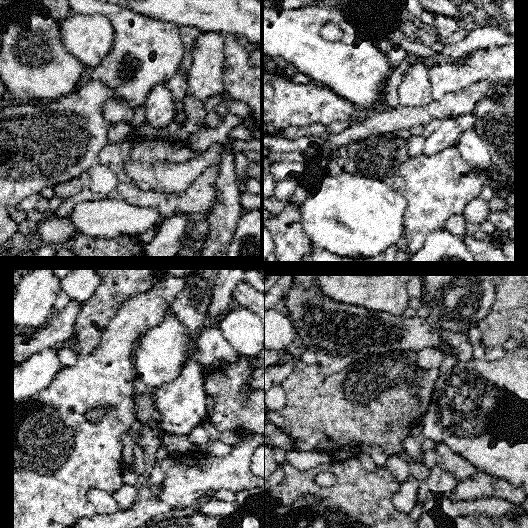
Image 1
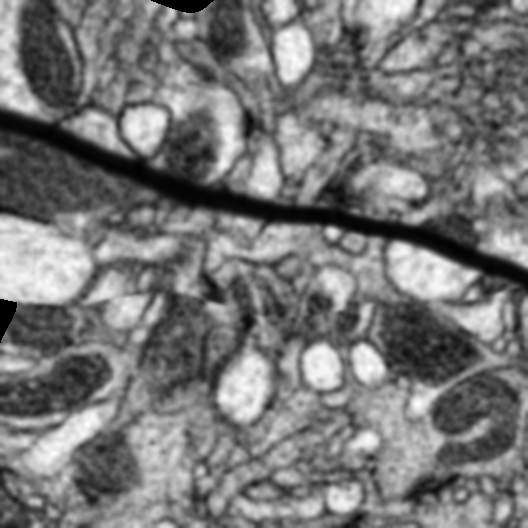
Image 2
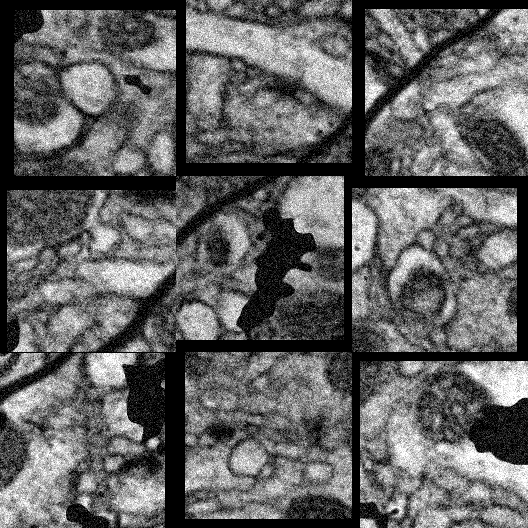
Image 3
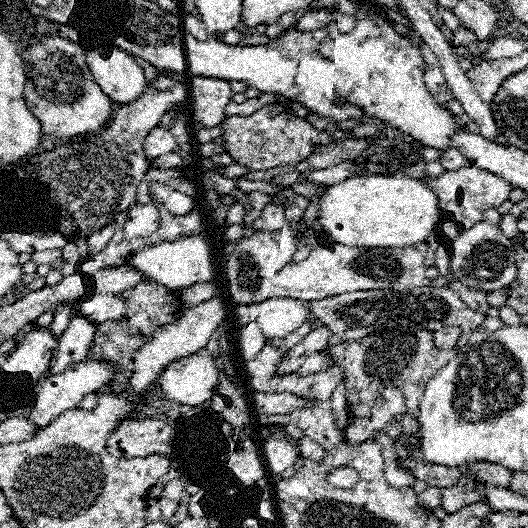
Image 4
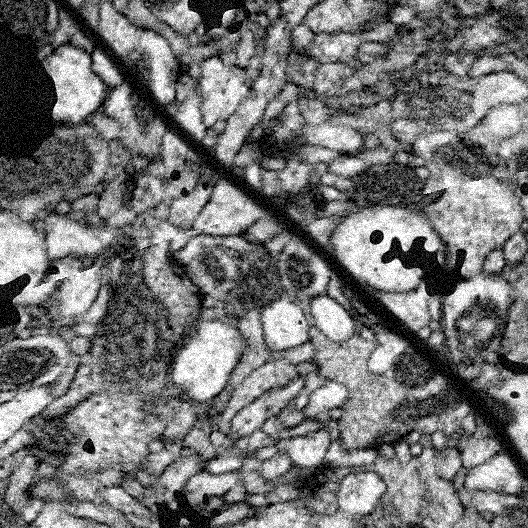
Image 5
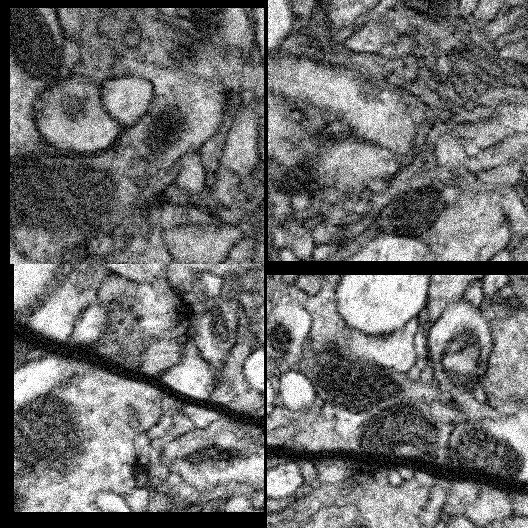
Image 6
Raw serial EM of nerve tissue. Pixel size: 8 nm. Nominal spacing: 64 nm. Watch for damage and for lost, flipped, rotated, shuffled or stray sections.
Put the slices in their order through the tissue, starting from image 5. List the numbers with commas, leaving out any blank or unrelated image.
5, 2, 6, 1, 3, 4

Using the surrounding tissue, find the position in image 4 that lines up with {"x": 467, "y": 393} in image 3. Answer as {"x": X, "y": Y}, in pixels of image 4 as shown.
{"x": 506, "y": 363}

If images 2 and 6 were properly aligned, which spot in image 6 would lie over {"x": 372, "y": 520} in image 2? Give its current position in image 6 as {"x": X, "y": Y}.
{"x": 309, "y": 502}

